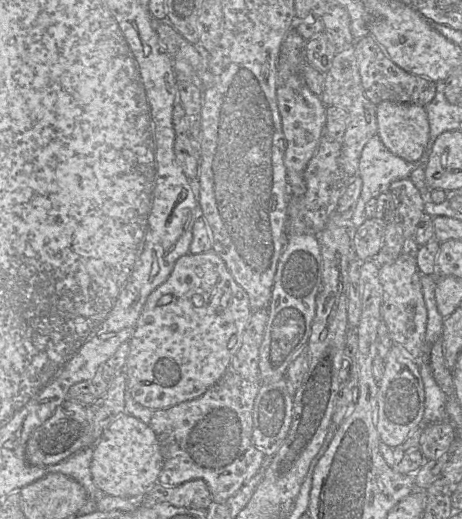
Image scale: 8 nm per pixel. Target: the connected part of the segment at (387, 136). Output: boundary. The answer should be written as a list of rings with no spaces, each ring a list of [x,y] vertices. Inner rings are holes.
[[[383,101],[376,105],[376,115],[377,134],[390,152],[409,162],[422,158],[430,137],[425,107]]]

